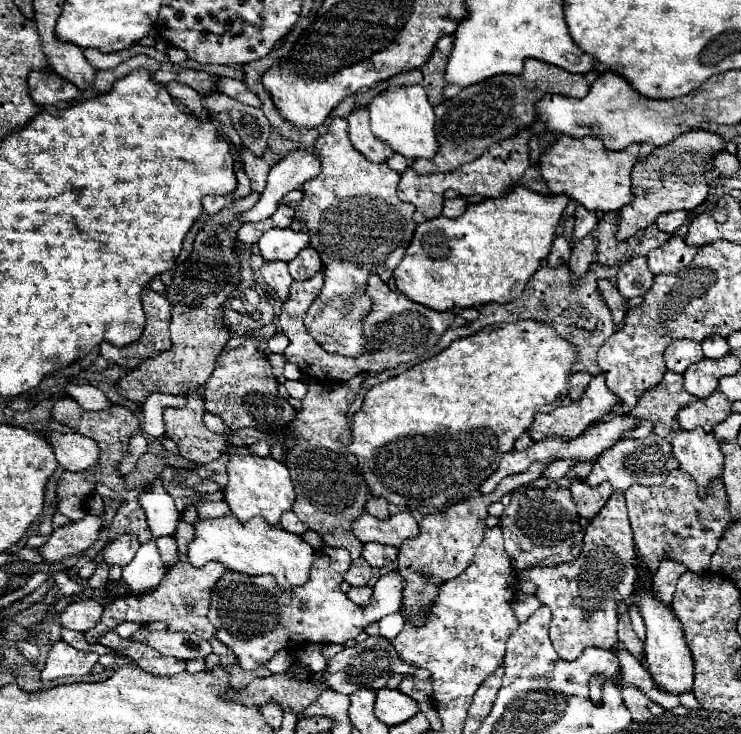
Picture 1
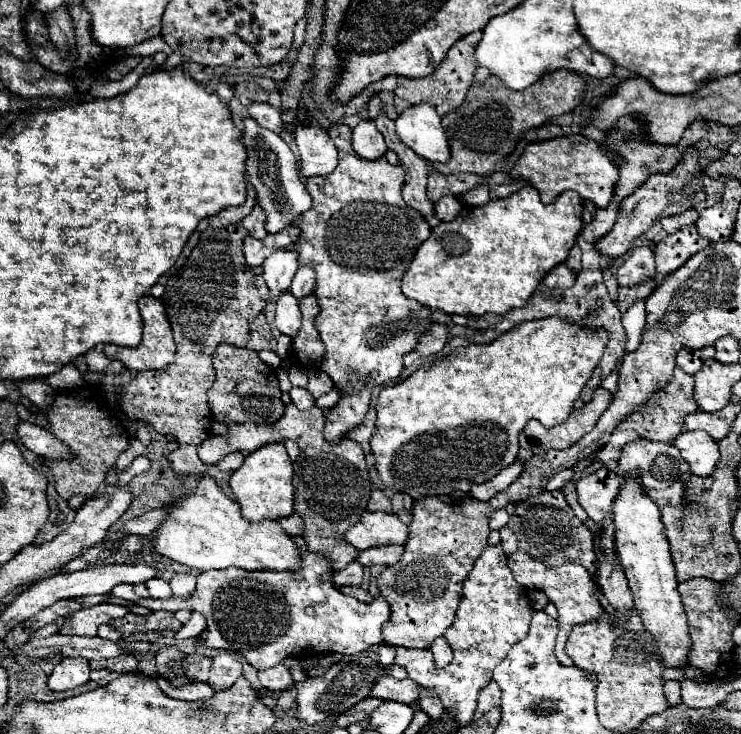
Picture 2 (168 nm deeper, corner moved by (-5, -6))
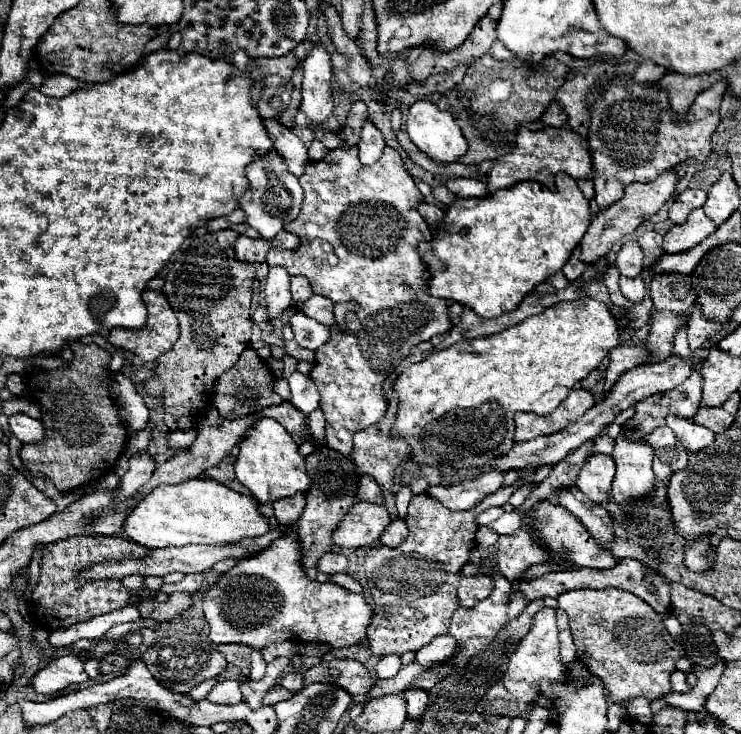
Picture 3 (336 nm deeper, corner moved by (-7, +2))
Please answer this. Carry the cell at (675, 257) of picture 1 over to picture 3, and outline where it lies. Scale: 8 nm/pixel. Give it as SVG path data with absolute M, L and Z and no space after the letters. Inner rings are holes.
M699 208L693 210L687 218L687 222L673 226L665 238L663 238L663 248L667 254L675 252L685 252L693 246L697 246L703 238L711 236L717 230L717 224Z

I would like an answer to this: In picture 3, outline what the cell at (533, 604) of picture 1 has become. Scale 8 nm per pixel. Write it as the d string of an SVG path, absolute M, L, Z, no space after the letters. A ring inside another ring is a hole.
M607 588L563 592L557 602L569 616L577 658L593 676L607 684L611 700L625 704L635 696L655 700L671 692L669 676L675 670L675 662L681 658L681 650L667 632L663 616L645 600L619 588Z

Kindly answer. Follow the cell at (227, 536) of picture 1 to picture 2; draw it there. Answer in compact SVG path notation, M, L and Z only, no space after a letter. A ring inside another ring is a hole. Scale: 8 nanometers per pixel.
M203 476L197 492L173 502L173 506L157 530L153 550L191 570L205 572L237 566L243 570L297 572L297 568L301 568L301 552L293 538L285 534L275 520L245 520L239 512L239 504L227 498L211 476Z

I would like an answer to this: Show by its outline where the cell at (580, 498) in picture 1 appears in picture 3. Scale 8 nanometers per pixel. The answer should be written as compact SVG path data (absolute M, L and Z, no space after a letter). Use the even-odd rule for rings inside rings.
M591 454L583 464L575 486L595 504L607 504L611 482L615 476L615 462L607 454Z

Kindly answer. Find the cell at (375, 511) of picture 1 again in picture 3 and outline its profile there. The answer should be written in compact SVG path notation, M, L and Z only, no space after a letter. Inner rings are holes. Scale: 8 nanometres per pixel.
M363 474L359 480L359 492L357 492L359 500L367 500L367 502L375 502L375 504L383 504L383 496L381 496L381 488L375 484L375 480L371 480L371 476Z

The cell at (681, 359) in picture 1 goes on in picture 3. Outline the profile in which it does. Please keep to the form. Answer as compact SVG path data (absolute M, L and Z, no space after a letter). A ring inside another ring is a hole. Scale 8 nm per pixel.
M699 308L693 310L693 314L689 316L689 322L687 322L687 328L689 328L689 346L691 350L699 350L703 346L703 342L711 336L715 336L721 328L721 324L715 324L713 320L707 320L705 316L701 316Z

